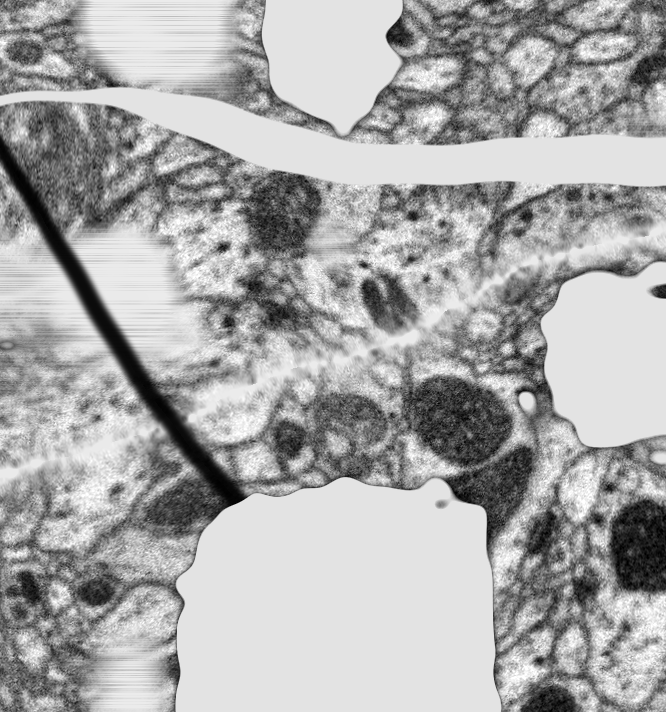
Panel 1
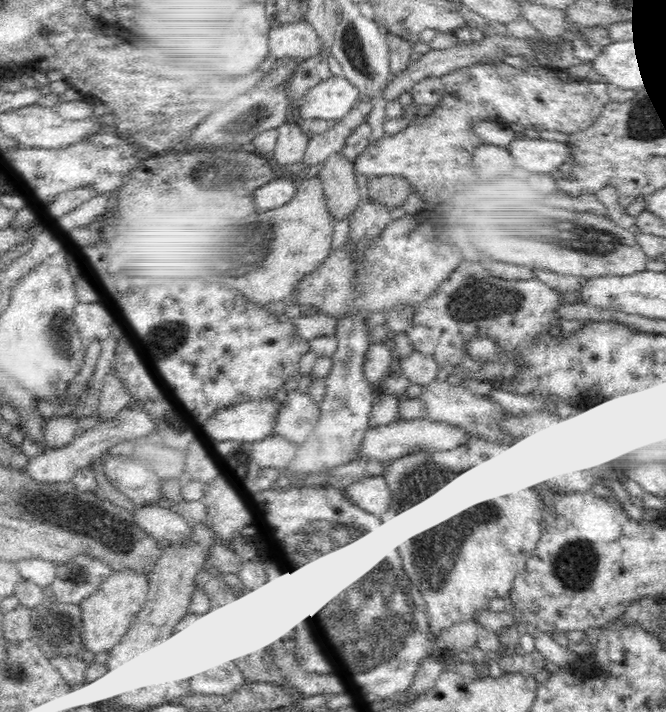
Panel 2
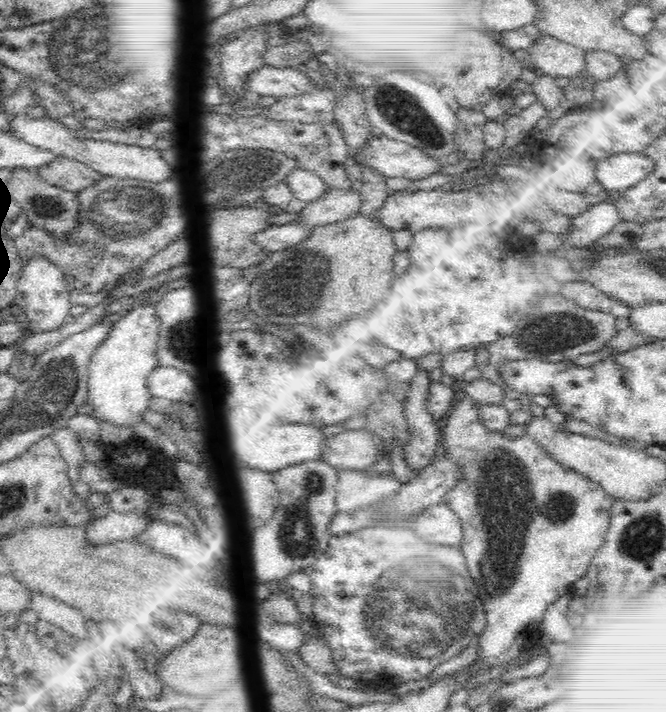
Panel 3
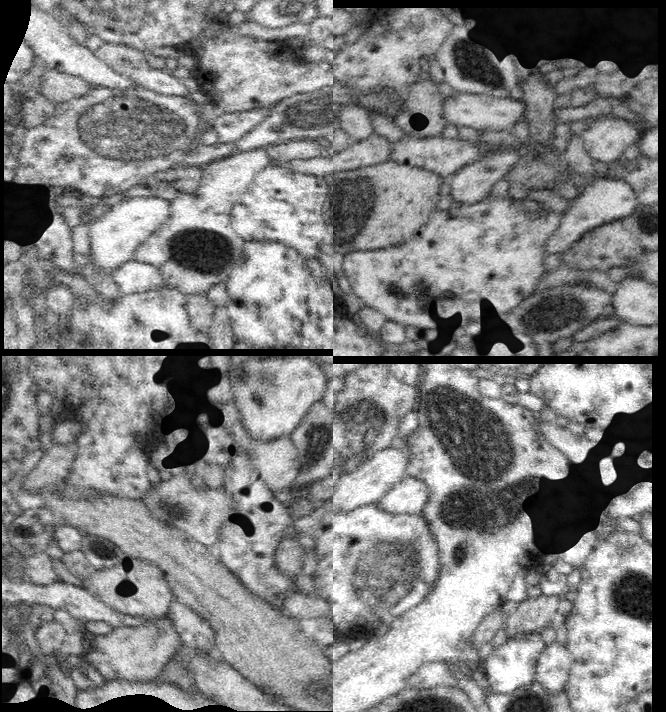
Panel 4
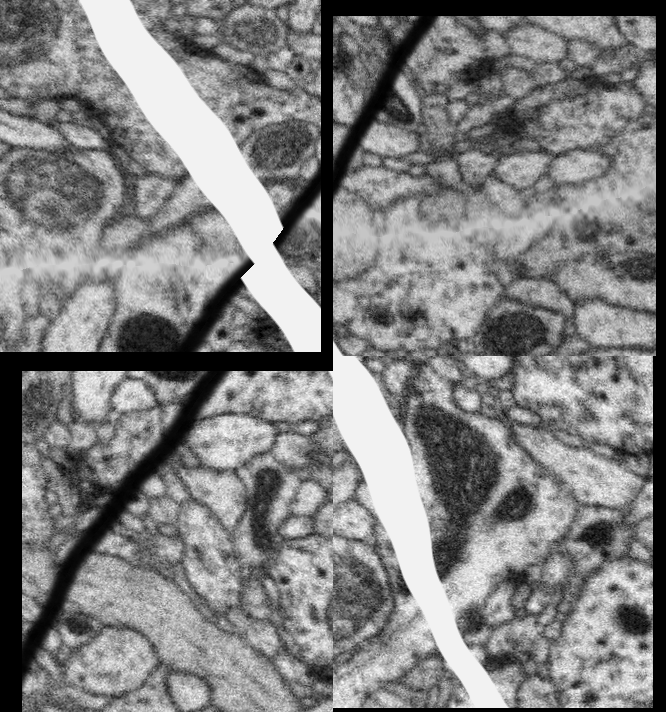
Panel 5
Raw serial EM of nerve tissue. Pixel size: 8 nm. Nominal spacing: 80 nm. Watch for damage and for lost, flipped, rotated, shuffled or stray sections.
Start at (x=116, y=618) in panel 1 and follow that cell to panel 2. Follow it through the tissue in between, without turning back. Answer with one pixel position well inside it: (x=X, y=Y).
(x=108, y=614)

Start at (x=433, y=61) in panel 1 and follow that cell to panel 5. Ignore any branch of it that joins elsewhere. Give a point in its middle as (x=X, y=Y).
(x=375, y=136)

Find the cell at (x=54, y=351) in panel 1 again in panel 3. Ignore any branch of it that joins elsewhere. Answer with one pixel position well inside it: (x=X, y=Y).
(x=169, y=383)

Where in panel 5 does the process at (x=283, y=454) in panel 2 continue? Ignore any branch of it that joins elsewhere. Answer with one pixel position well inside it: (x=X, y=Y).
(x=313, y=493)

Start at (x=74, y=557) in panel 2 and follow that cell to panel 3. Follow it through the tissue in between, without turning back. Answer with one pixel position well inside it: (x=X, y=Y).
(x=169, y=628)

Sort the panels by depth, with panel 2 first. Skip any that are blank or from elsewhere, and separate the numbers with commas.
2, 3, 5, 4, 1

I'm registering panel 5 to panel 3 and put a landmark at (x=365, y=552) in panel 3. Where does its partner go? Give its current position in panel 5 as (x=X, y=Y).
(x=322, y=551)

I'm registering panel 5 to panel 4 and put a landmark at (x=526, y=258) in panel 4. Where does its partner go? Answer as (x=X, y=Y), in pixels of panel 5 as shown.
(x=479, y=275)

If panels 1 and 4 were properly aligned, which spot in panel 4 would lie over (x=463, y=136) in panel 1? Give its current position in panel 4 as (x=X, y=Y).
(x=526, y=186)

